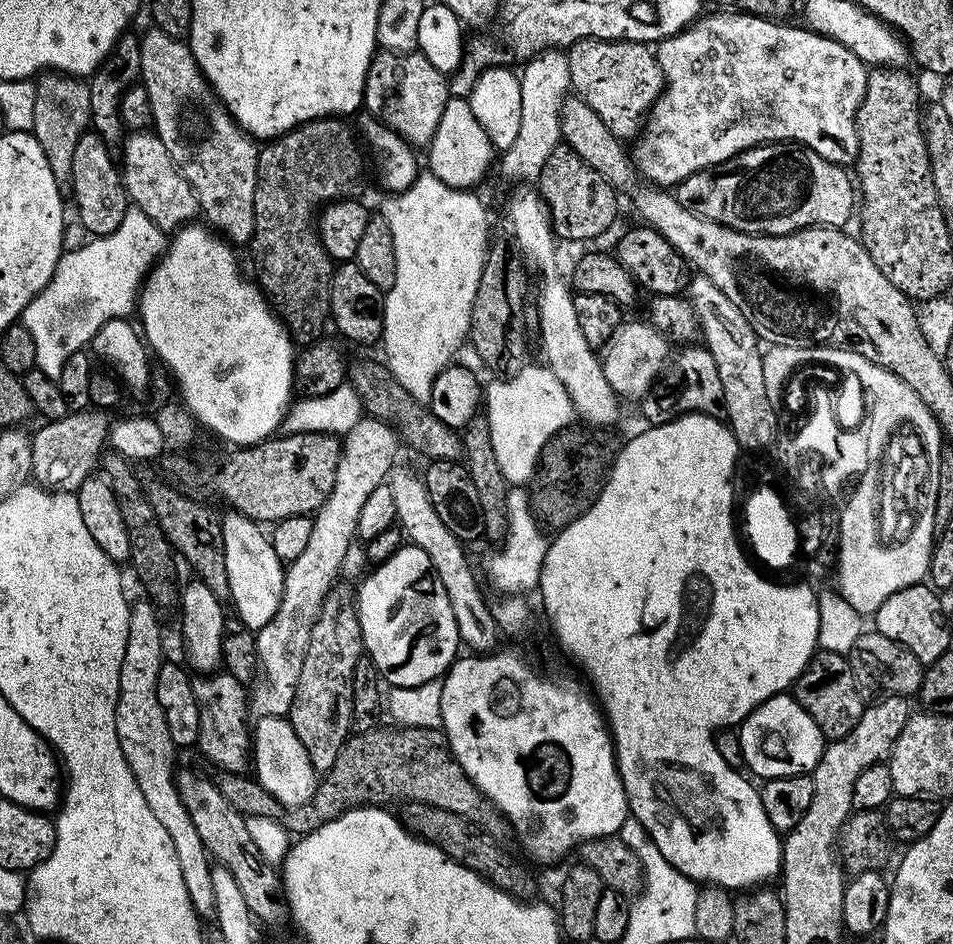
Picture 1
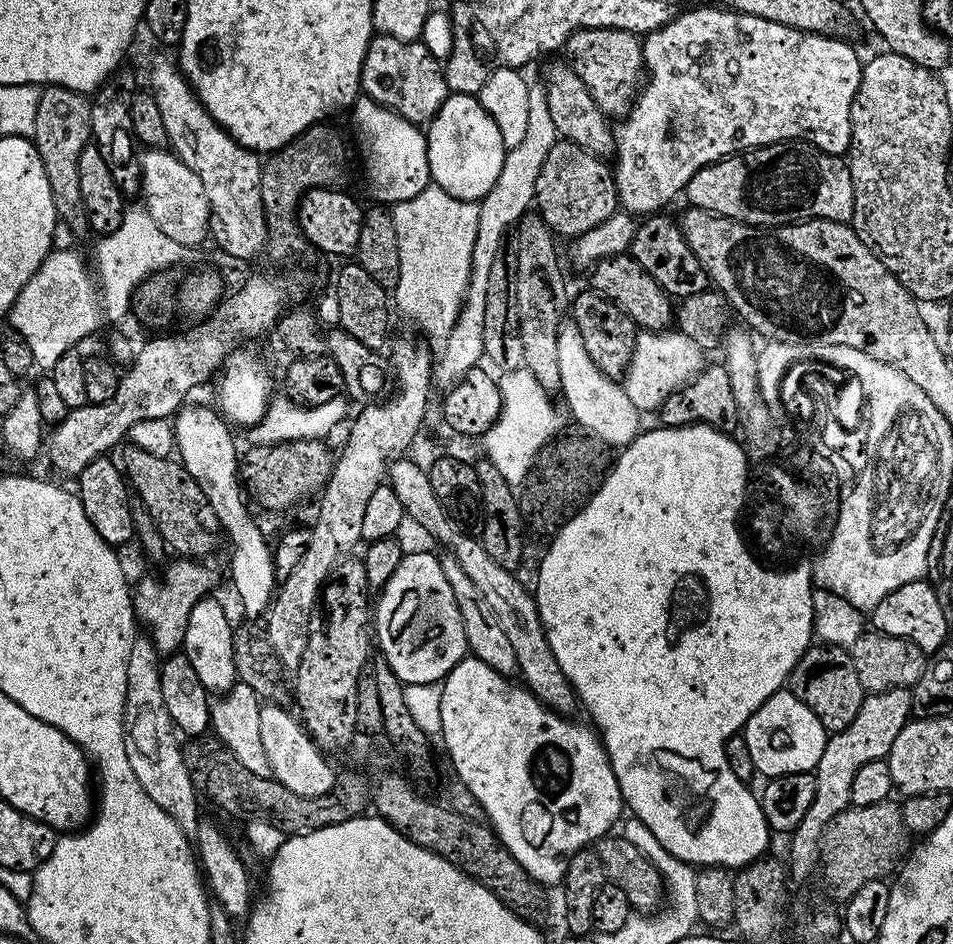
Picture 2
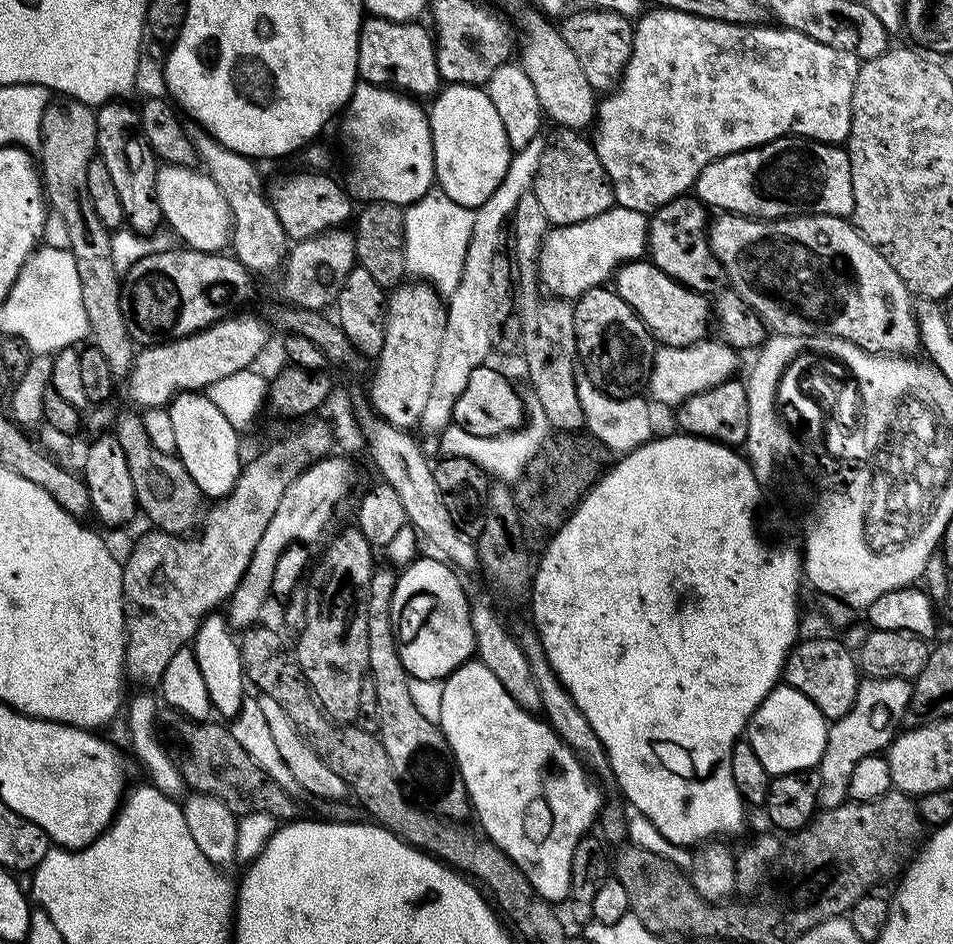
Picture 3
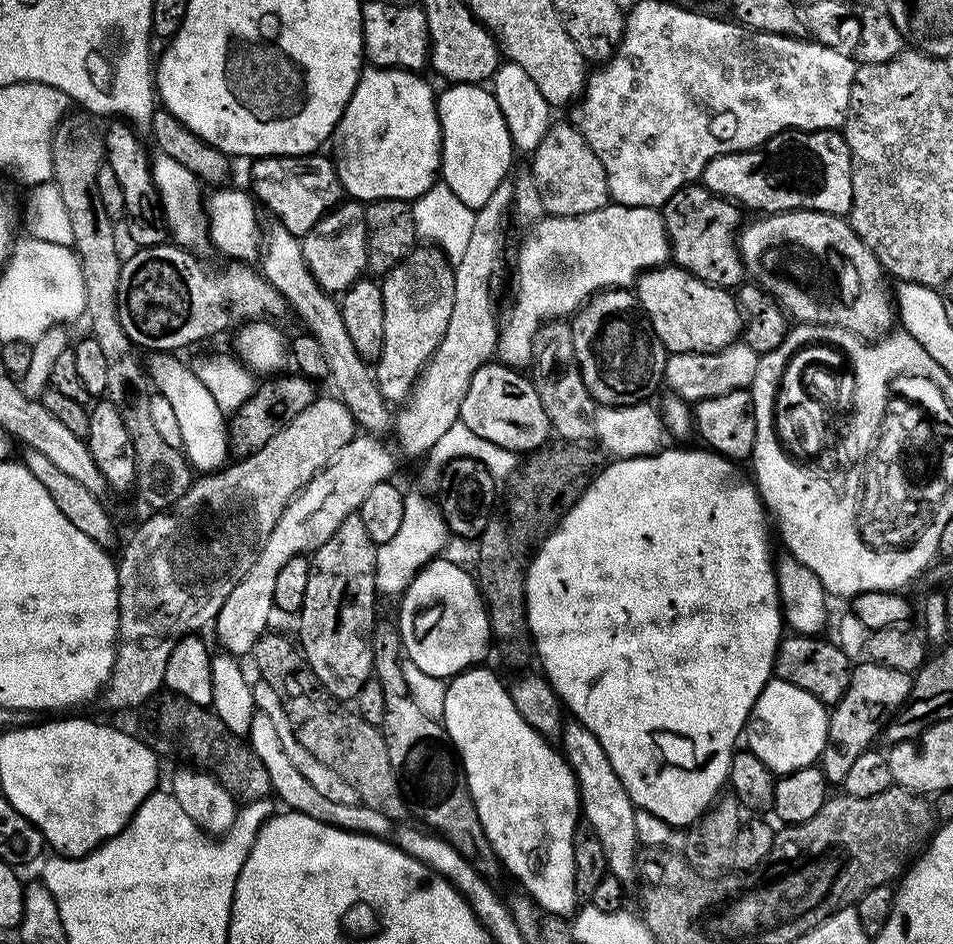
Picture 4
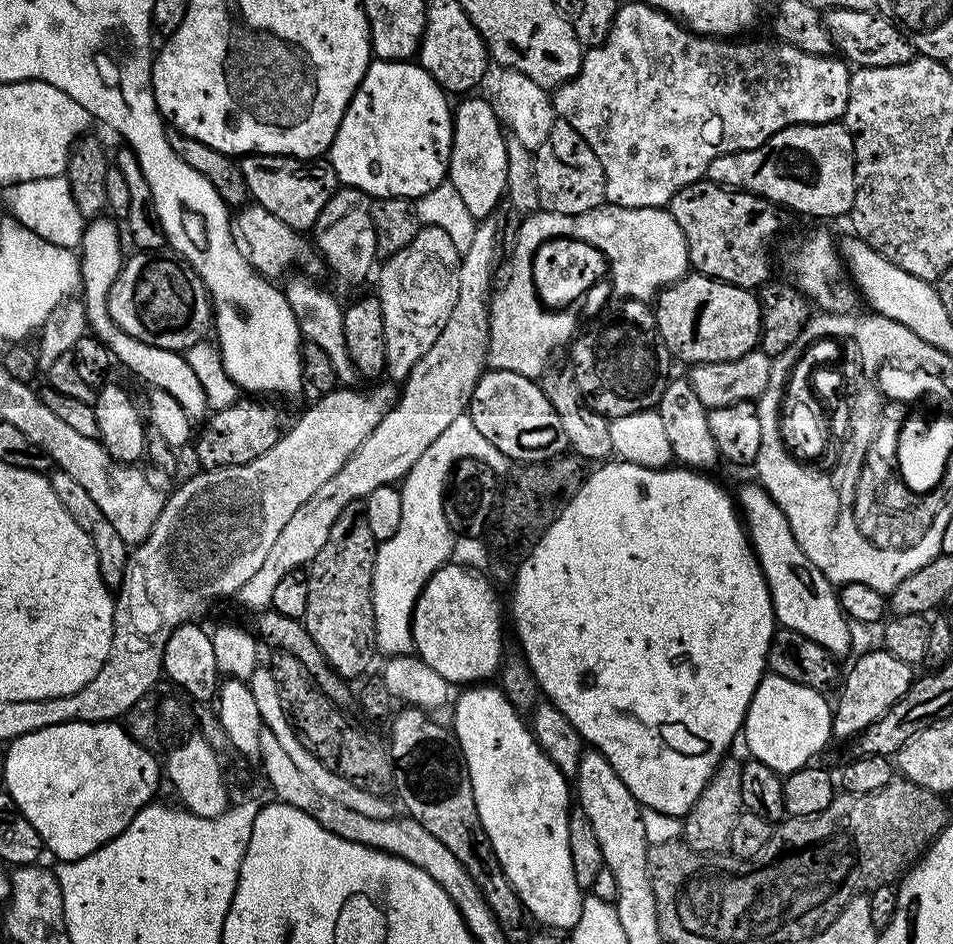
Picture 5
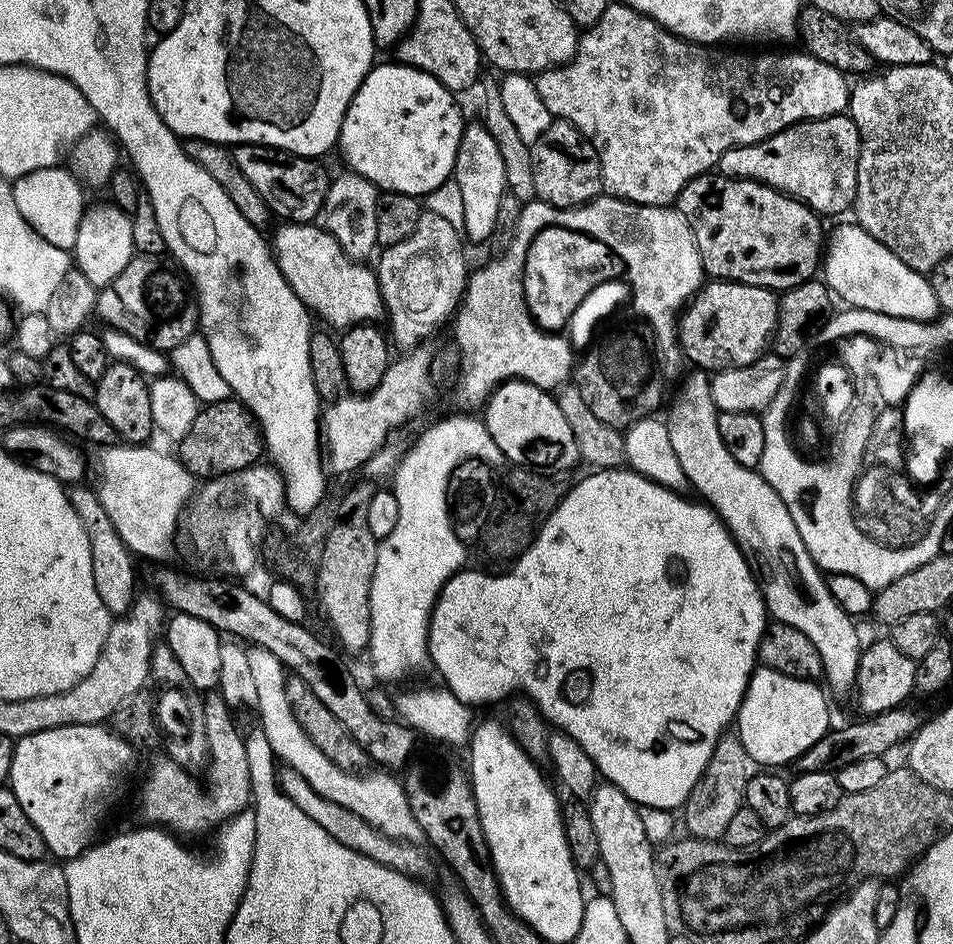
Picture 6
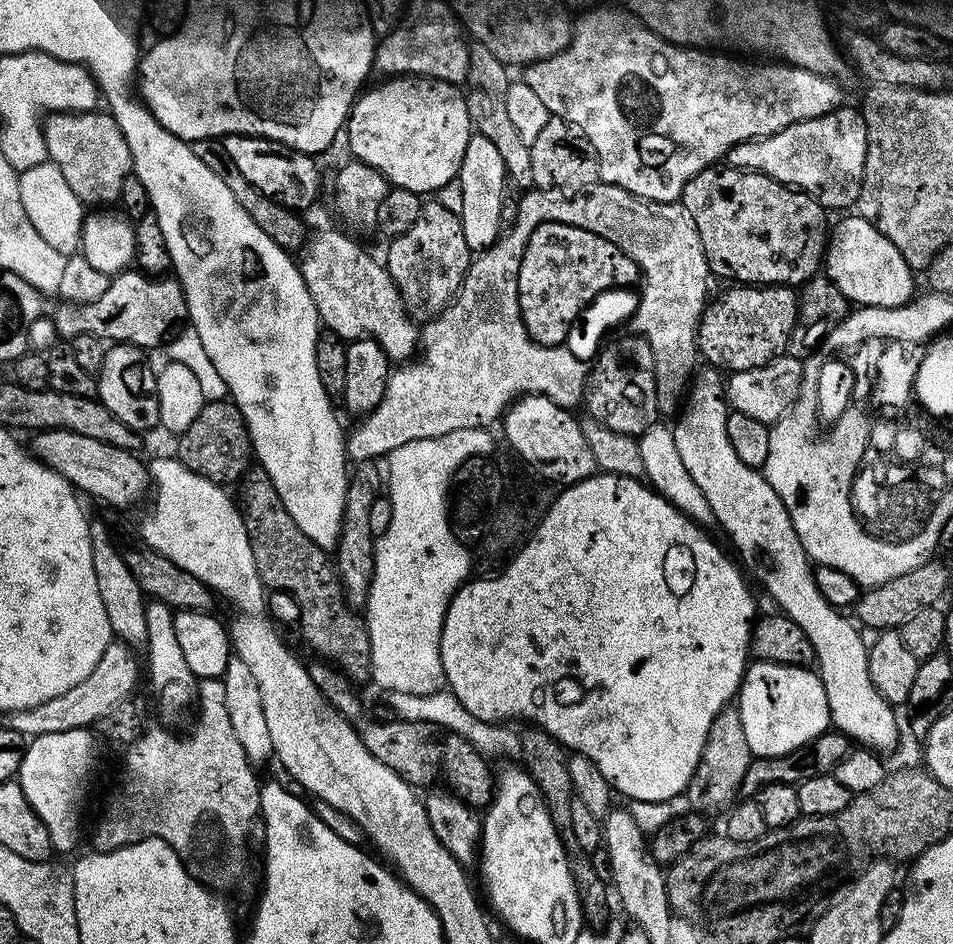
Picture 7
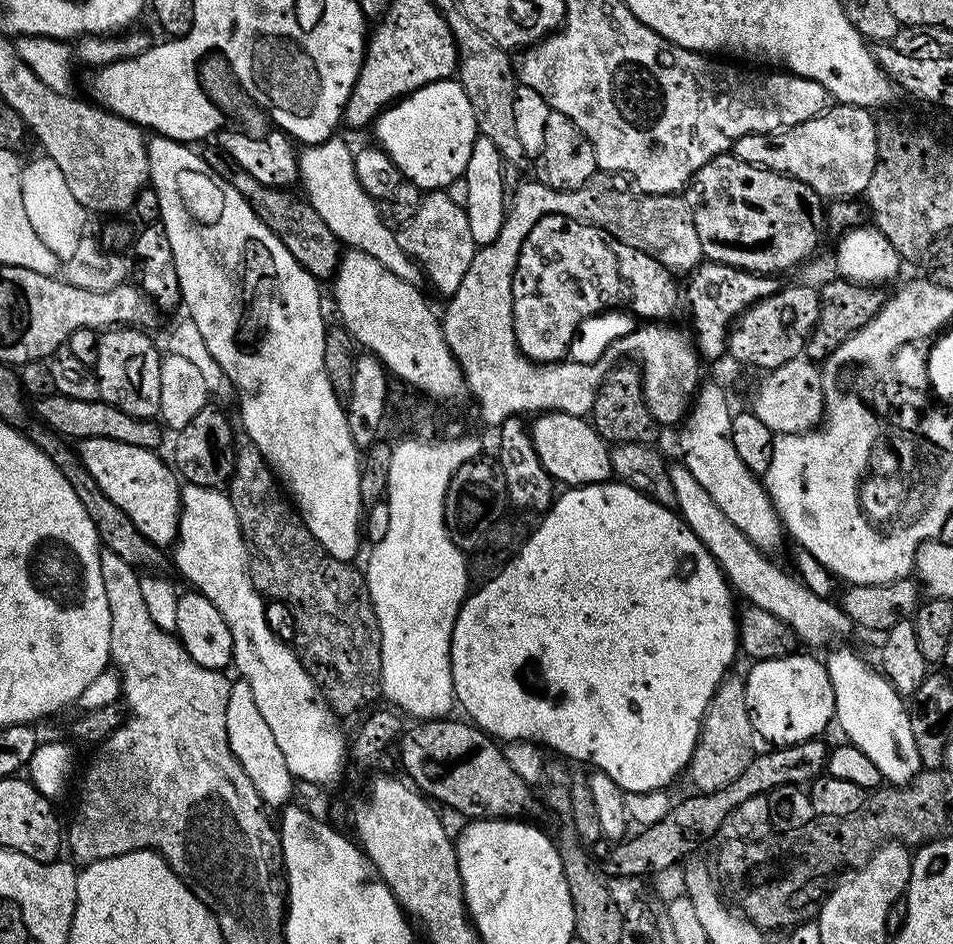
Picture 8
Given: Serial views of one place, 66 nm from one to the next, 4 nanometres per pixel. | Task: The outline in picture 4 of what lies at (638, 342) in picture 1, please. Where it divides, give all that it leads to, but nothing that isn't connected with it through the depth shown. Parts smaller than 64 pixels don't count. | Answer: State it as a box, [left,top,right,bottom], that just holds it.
[664,342,761,402]

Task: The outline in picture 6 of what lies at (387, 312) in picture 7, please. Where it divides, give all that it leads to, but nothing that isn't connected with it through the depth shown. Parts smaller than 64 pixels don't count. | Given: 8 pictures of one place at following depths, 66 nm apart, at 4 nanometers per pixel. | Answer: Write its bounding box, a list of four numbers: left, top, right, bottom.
[270,222,385,330]

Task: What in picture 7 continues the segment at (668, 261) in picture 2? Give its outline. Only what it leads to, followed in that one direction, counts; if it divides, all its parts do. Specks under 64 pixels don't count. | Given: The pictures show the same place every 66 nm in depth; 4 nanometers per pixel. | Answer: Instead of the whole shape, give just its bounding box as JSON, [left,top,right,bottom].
[682,166,830,286]

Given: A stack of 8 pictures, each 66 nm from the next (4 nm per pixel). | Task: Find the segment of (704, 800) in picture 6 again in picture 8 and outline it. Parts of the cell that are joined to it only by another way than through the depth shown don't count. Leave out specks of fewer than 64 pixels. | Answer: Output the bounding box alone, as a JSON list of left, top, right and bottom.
[686,674,758,794]

